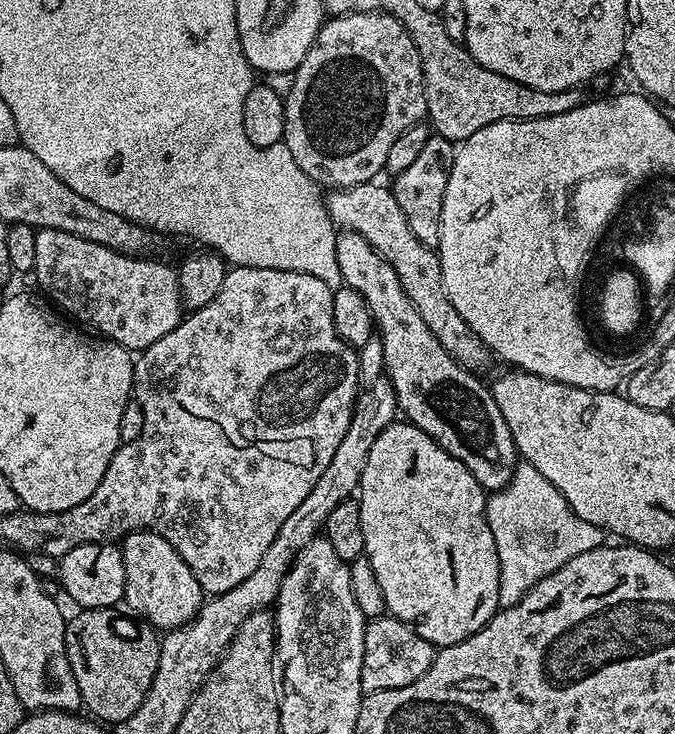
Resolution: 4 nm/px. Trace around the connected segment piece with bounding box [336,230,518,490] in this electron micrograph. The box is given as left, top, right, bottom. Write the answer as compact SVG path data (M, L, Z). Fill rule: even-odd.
M341 231L336 237L336 253L341 281L347 287L358 290L358 294L366 298L366 306L370 306L374 332L382 340L386 379L396 391L397 409L403 415L404 412L408 415L405 416L407 423L422 429L430 439L438 442L438 446L442 446L442 450L458 458L458 462L462 462L462 466L466 466L466 470L470 470L470 474L474 474L474 478L486 490L504 487L518 463L518 453L510 426L506 426L506 418L502 418L502 410L498 410L498 402L494 402L491 387L487 383L483 384L477 373L469 372L454 358L450 358L446 350L442 350L442 342L430 334L430 326L422 322L422 314L418 314L418 310L414 310L414 302L406 298L402 282L398 282L398 274L394 274L394 266L381 258L378 250L370 246L362 234Z

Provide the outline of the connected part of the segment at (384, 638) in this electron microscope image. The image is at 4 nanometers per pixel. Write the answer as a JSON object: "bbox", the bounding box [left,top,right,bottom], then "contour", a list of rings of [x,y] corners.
{"bbox":[362,614,437,692],"contour":[[[391,614],[369,619],[364,626],[364,657],[362,658],[362,690],[377,692],[410,686],[426,670],[430,670],[437,649],[417,634],[406,622]]]}

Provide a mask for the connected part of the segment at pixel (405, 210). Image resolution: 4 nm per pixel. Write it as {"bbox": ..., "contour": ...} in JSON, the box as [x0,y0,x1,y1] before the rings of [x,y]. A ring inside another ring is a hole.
{"bbox":[390,135,456,249],"contour":[[[429,135],[426,147],[418,153],[418,158],[406,170],[395,173],[390,187],[394,198],[398,198],[398,206],[402,206],[402,214],[406,214],[406,222],[410,222],[410,230],[414,230],[414,238],[427,248],[439,249],[440,227],[442,226],[442,198],[446,198],[446,182],[450,182],[450,170],[456,157],[453,141],[441,136]]]}

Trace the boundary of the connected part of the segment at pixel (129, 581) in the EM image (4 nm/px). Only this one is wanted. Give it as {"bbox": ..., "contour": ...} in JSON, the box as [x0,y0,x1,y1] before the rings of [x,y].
{"bbox":[122,530,206,630],"contour":[[[147,530],[132,532],[124,537],[122,551],[126,566],[124,600],[141,621],[157,630],[171,630],[181,628],[195,618],[206,594],[198,586],[198,578],[194,578],[190,566],[182,562],[178,550],[174,550],[166,538]]]}

